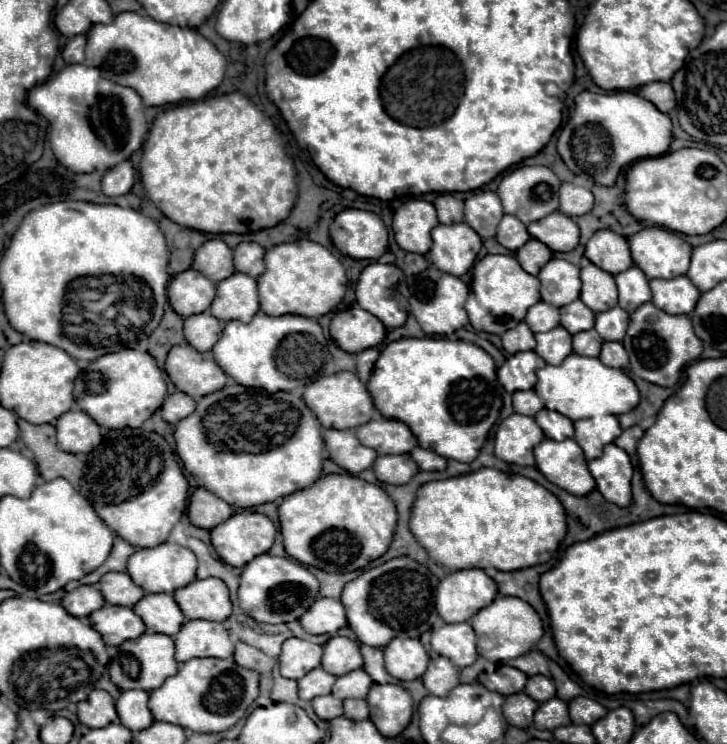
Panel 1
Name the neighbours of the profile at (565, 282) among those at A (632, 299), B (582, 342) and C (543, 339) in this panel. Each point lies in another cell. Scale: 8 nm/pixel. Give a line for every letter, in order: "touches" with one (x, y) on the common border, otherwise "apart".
A: apart
B: apart
C: apart

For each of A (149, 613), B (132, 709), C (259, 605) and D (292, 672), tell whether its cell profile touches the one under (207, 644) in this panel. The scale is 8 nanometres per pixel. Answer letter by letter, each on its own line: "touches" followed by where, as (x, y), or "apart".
A: touches (180, 629)
B: apart
C: apart
D: apart

